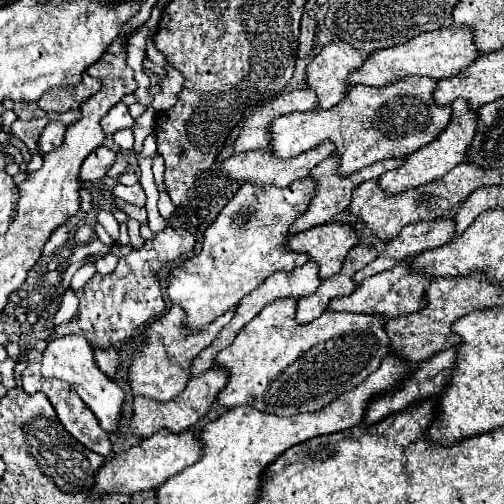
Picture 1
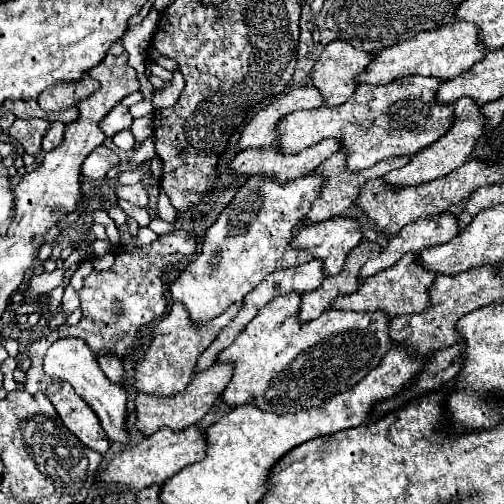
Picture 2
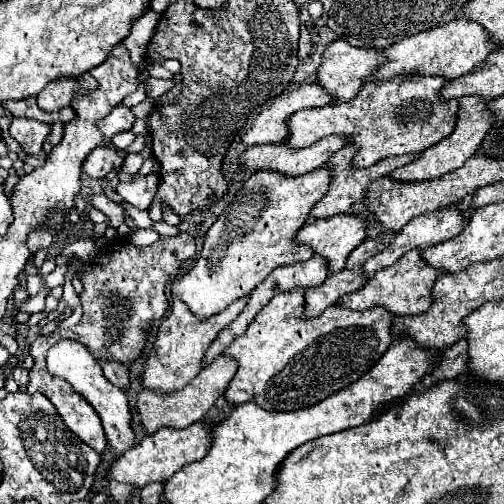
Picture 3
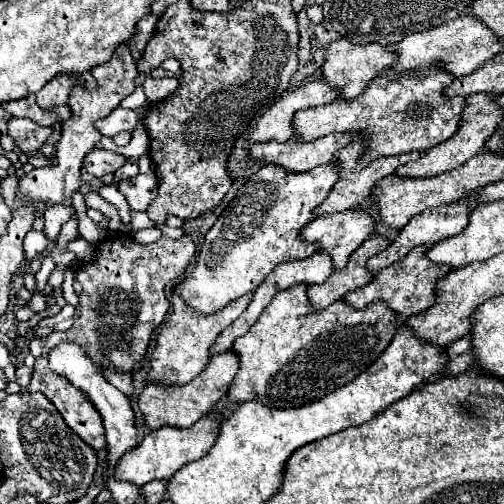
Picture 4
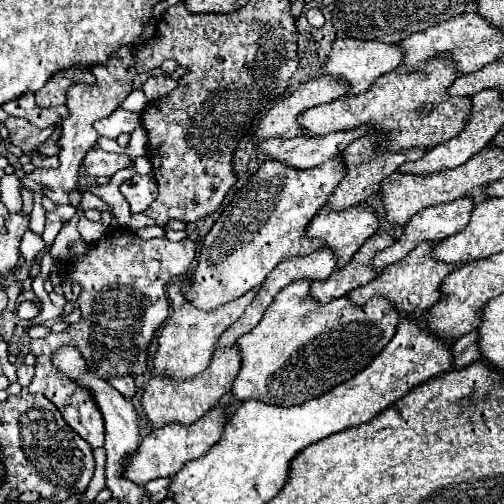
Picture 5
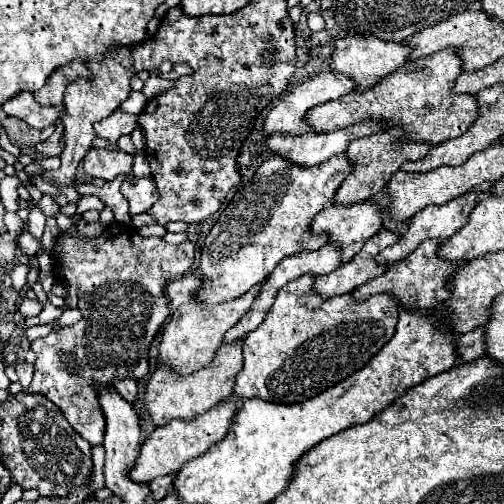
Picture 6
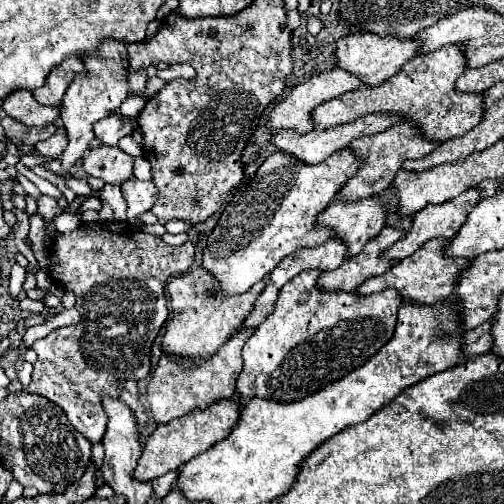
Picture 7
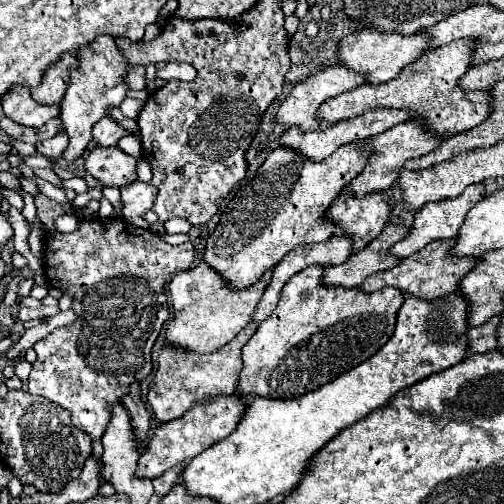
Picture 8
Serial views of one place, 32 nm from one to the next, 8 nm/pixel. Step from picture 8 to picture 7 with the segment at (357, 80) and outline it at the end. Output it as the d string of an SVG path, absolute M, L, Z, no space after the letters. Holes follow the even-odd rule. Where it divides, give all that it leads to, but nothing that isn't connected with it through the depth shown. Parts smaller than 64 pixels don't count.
M328 68L328 70L324 70L324 72L320 72L320 74L312 76L312 78L308 78L308 82L294 86L294 90L284 100L280 100L278 106L274 108L268 126L282 128L282 130L292 128L292 130L302 132L302 134L312 132L316 128L316 124L312 120L312 112L314 112L316 106L320 106L322 102L328 102L328 100L332 100L332 98L336 98L336 96L340 96L344 92L356 90L360 86L362 86L362 80L358 76L354 76L354 74L350 74L350 72L342 70L342 68Z

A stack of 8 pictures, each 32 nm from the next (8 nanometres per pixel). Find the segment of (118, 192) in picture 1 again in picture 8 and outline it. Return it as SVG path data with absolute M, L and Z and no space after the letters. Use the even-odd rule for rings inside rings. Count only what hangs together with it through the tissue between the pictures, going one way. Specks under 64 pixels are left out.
M136 182L136 184L128 184L128 188L120 188L122 194L122 202L124 202L124 220L128 220L130 224L148 228L150 224L142 218L146 210L150 210L154 206L154 198L156 198L156 188L154 184L146 184L146 182Z

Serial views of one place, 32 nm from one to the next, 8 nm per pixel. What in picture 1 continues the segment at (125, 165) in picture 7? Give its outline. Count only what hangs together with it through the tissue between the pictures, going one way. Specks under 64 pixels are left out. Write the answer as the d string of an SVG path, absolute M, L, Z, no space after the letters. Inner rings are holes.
M100 146L84 160L82 170L80 170L80 178L90 180L90 182L102 180L114 162L116 162L116 152L112 152L106 146Z

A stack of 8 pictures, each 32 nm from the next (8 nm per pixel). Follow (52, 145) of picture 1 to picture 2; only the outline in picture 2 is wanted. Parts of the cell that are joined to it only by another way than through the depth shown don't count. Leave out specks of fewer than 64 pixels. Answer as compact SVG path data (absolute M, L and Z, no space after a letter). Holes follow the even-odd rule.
M52 122L46 136L44 136L44 140L42 140L42 150L50 152L52 148L56 148L60 144L62 136L64 136L64 124L62 122Z

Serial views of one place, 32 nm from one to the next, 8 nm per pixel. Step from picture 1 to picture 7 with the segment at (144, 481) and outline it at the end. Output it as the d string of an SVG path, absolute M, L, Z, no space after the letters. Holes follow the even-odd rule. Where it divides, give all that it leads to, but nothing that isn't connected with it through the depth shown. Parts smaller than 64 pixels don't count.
M222 398L222 400L212 402L206 410L198 410L198 412L194 410L182 418L176 418L176 420L170 420L168 424L158 426L142 450L142 456L140 456L138 466L134 470L136 480L154 480L170 470L180 468L182 464L186 464L194 456L206 452L218 440L224 440L232 432L232 428L236 426L238 418L240 418L240 404L236 400Z

